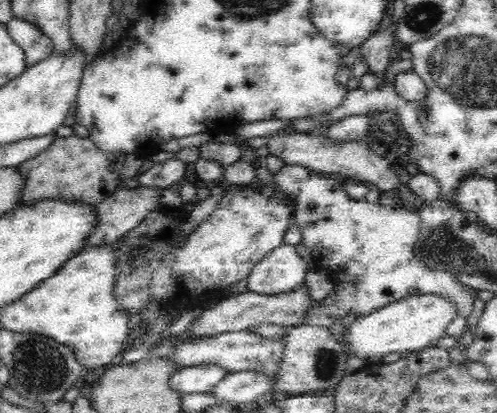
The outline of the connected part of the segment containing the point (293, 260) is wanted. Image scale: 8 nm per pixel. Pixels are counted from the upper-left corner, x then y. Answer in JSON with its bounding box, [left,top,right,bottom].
[247,243,312,295]

